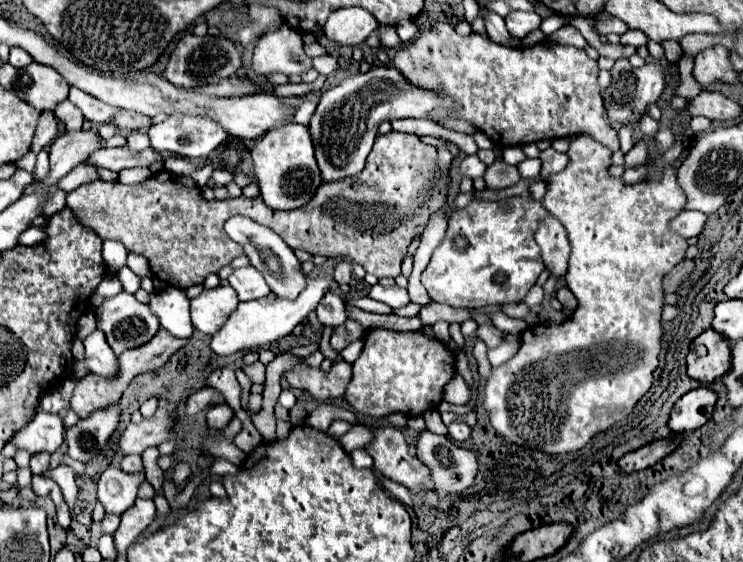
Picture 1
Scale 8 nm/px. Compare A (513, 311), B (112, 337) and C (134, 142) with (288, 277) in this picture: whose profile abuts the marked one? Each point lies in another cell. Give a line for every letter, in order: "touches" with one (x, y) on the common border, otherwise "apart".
A: apart
B: apart
C: apart

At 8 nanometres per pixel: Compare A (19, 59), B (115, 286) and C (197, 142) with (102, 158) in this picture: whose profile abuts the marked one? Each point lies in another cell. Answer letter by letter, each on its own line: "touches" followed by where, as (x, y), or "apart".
A: apart
B: apart
C: touches (157, 150)

